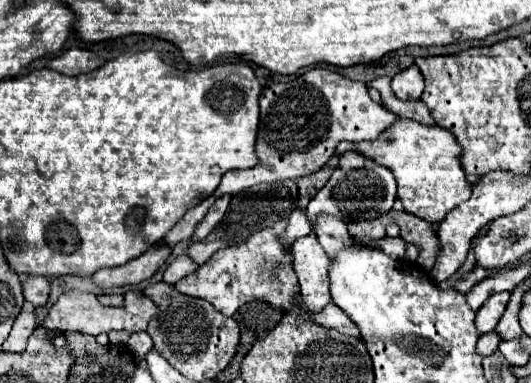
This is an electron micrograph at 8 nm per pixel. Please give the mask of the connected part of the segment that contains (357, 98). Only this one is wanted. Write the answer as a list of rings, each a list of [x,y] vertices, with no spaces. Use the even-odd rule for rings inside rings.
[[[322,67],[310,69],[290,83],[274,83],[266,87],[260,95],[260,127],[256,137],[258,163],[250,169],[224,175],[218,189],[200,205],[192,207],[164,237],[164,245],[174,247],[180,241],[188,241],[218,197],[226,193],[236,195],[256,183],[274,183],[316,173],[326,165],[340,141],[372,141],[398,119],[396,113],[388,113],[388,109],[370,99],[366,83],[346,79],[340,73]]]

